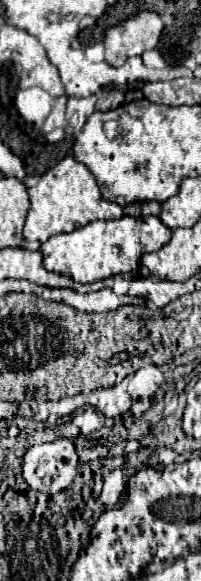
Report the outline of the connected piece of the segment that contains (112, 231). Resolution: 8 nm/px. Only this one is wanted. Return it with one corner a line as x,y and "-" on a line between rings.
128,217
116,221
92,221
72,233
60,233
50,237
42,245
44,265
50,271
72,277
78,283
94,283
112,275
130,273
140,267
144,253
164,247
172,239
172,231
160,221
160,217
148,217
148,223
140,217

